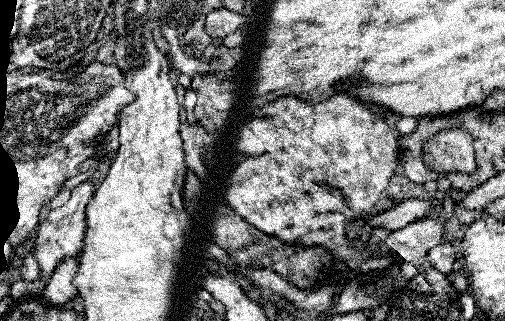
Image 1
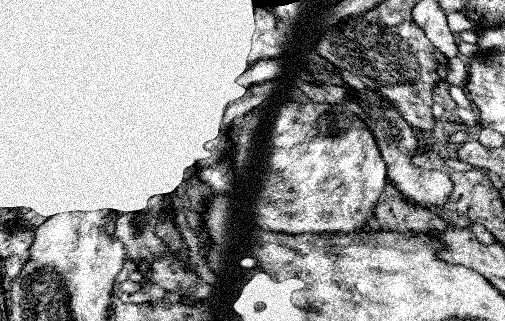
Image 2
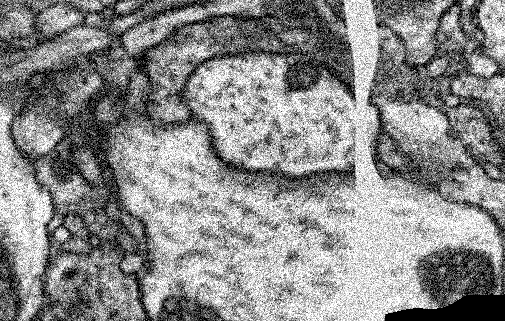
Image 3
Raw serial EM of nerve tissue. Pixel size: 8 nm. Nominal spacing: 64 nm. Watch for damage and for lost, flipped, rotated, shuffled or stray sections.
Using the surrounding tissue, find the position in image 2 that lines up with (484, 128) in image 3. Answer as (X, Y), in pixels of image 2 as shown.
(488, 194)

